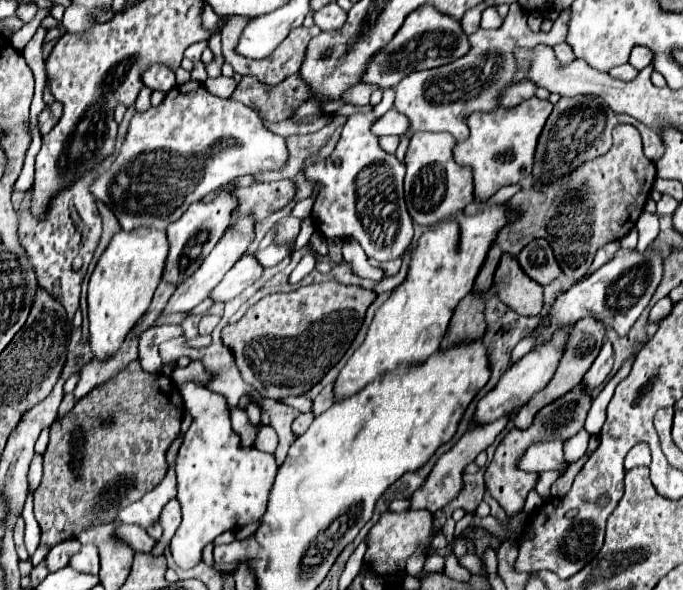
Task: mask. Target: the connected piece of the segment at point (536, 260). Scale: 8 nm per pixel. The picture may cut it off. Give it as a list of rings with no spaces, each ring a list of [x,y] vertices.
[[[534,239],[518,253],[518,263],[528,277],[546,285],[560,275],[560,265],[552,253],[552,247],[546,239]]]

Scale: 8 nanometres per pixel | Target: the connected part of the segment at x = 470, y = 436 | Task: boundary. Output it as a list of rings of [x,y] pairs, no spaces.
[[[506,415],[506,417],[500,419],[500,421],[494,421],[494,423],[488,423],[488,425],[478,425],[478,427],[474,427],[474,429],[468,429],[468,431],[460,437],[460,441],[458,441],[450,451],[446,451],[444,455],[440,455],[440,459],[434,463],[430,475],[426,477],[426,481],[424,481],[424,483],[412,493],[412,497],[408,499],[408,501],[410,501],[410,507],[408,507],[408,509],[428,509],[428,511],[436,513],[436,511],[442,511],[452,499],[456,499],[458,493],[460,493],[462,487],[464,487],[464,481],[462,481],[464,467],[466,467],[468,463],[472,463],[480,451],[484,451],[488,445],[494,443],[496,435],[504,429],[504,425],[508,423],[508,419],[510,419],[510,415]]]

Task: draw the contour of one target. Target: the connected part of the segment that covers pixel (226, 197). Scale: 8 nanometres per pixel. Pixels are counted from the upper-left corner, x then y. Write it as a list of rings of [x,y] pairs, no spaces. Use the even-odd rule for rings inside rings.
[[[228,187],[212,203],[192,203],[188,211],[176,223],[168,227],[170,253],[168,253],[164,275],[162,275],[166,283],[180,285],[182,281],[186,281],[186,277],[190,277],[198,269],[198,265],[202,265],[206,253],[210,253],[214,245],[218,243],[218,239],[224,235],[228,227],[228,219],[230,219],[230,209],[234,209],[234,205],[236,205],[234,189]]]

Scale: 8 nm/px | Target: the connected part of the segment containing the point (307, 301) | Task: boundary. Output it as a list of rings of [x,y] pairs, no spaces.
[[[336,281],[298,287],[290,293],[266,295],[252,305],[238,323],[222,329],[222,341],[232,349],[242,379],[248,385],[254,385],[264,397],[286,399],[290,395],[304,395],[342,359],[352,343],[350,335],[364,323],[366,309],[374,303],[374,299],[376,291],[364,289],[362,285],[342,285]]]

